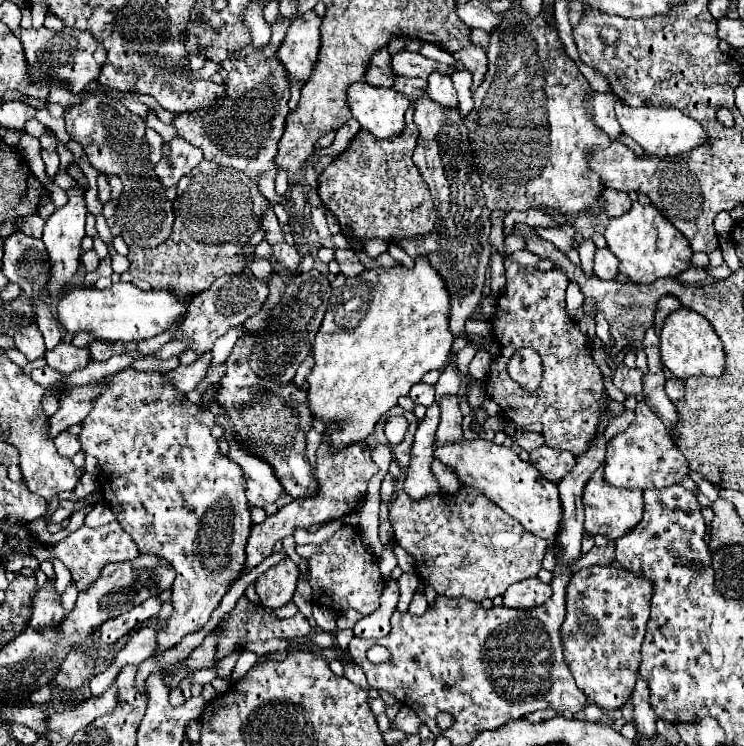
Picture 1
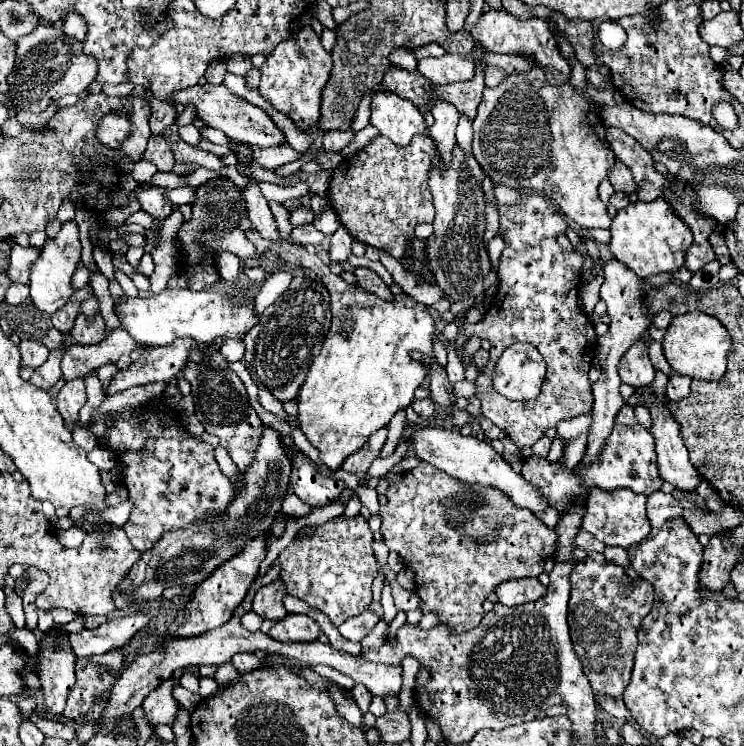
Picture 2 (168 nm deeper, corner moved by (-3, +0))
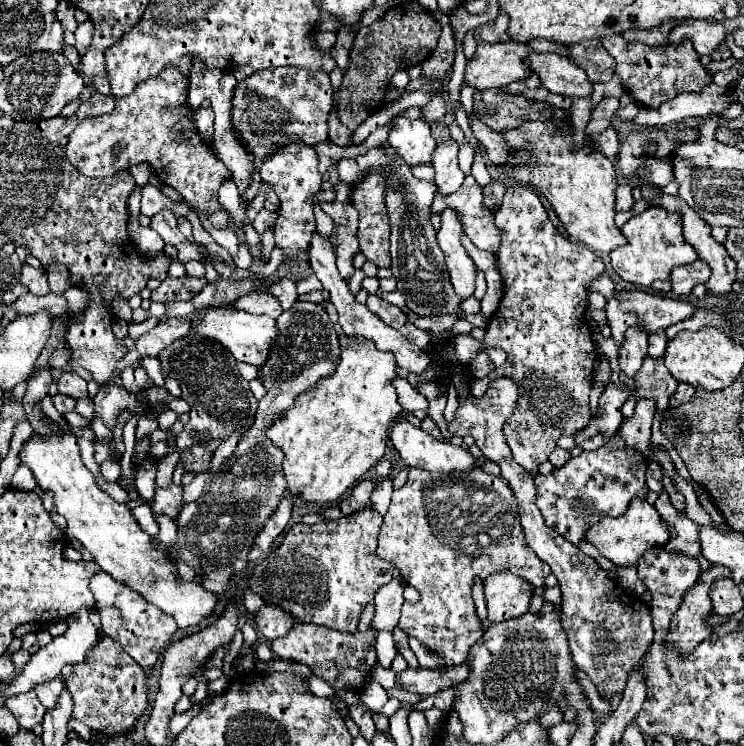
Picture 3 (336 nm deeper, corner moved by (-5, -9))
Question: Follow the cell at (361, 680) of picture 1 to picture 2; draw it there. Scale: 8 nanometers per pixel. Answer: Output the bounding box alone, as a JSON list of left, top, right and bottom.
[352,684,372,714]

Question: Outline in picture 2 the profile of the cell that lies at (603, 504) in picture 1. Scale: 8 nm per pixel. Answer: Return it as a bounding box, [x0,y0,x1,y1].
[582,486,650,548]

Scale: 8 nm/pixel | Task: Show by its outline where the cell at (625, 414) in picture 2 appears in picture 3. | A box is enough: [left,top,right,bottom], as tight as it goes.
[618,399,656,461]

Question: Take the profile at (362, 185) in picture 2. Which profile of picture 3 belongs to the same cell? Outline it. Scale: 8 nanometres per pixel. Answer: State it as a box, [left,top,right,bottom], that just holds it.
[352,173,390,267]

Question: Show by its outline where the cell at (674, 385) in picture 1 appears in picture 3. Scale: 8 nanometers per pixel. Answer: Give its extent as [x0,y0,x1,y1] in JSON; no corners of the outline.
[670,383,694,407]

